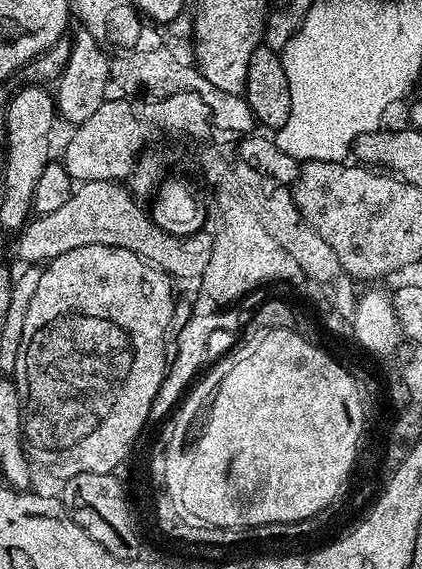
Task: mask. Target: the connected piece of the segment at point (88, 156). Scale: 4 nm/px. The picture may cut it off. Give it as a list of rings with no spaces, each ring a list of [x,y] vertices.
[[[125,99],[103,101],[91,119],[73,129],[73,136],[66,144],[62,163],[70,177],[76,182],[96,180],[121,181],[131,177],[144,149],[144,128],[134,123],[135,118],[127,111],[129,101]]]

